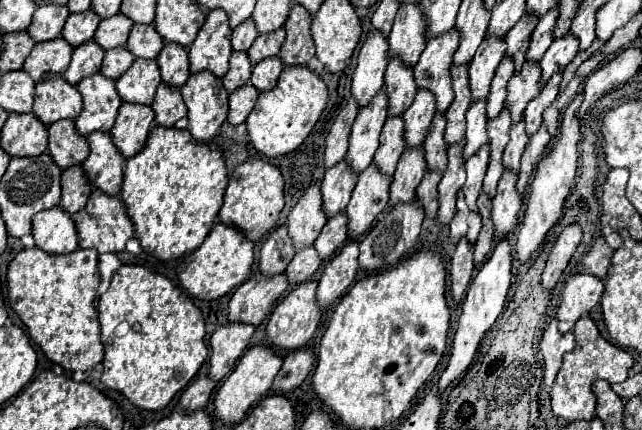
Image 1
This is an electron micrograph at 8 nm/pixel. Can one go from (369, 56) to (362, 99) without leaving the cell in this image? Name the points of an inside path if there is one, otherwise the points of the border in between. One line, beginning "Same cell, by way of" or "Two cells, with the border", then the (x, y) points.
Same cell, by way of (359, 97)

